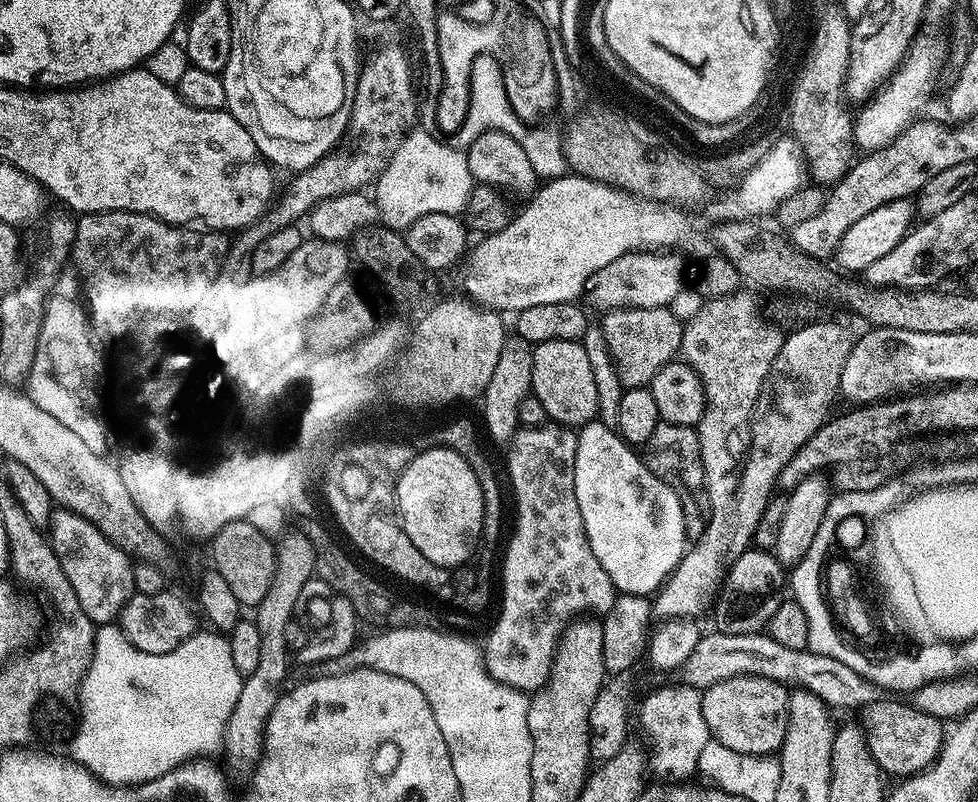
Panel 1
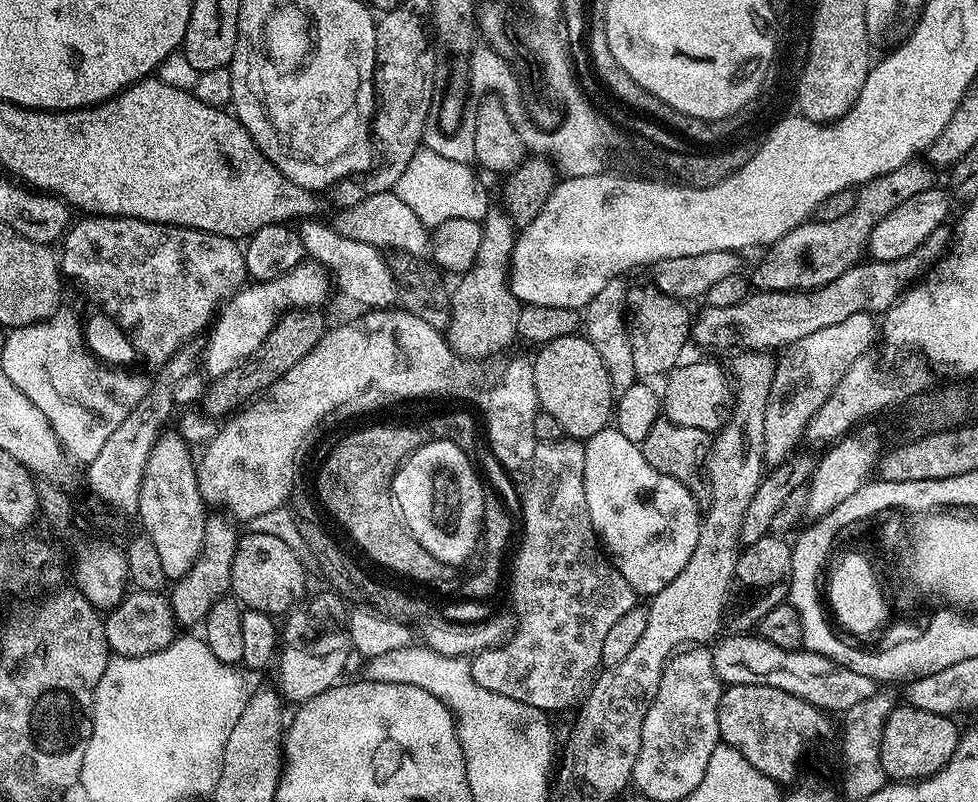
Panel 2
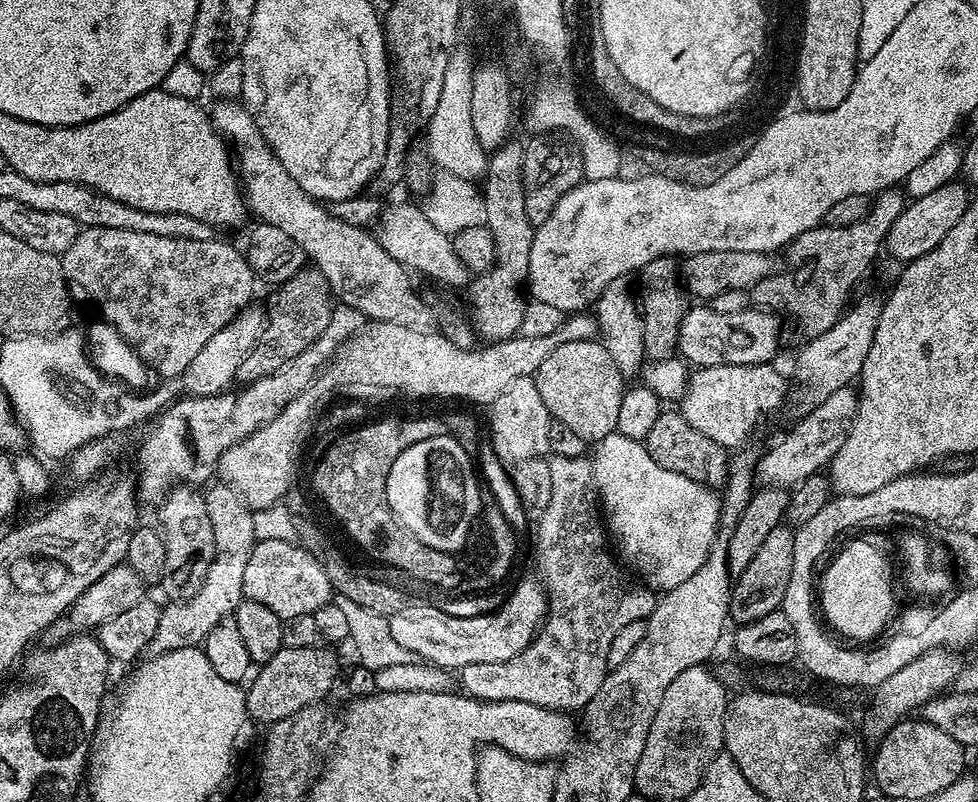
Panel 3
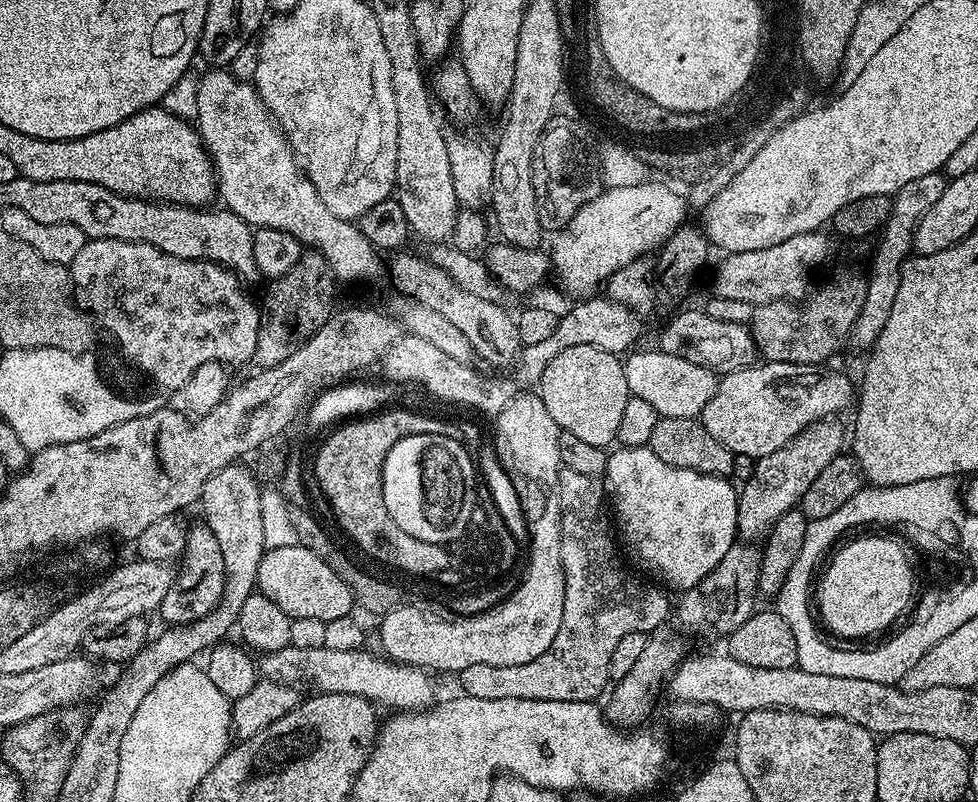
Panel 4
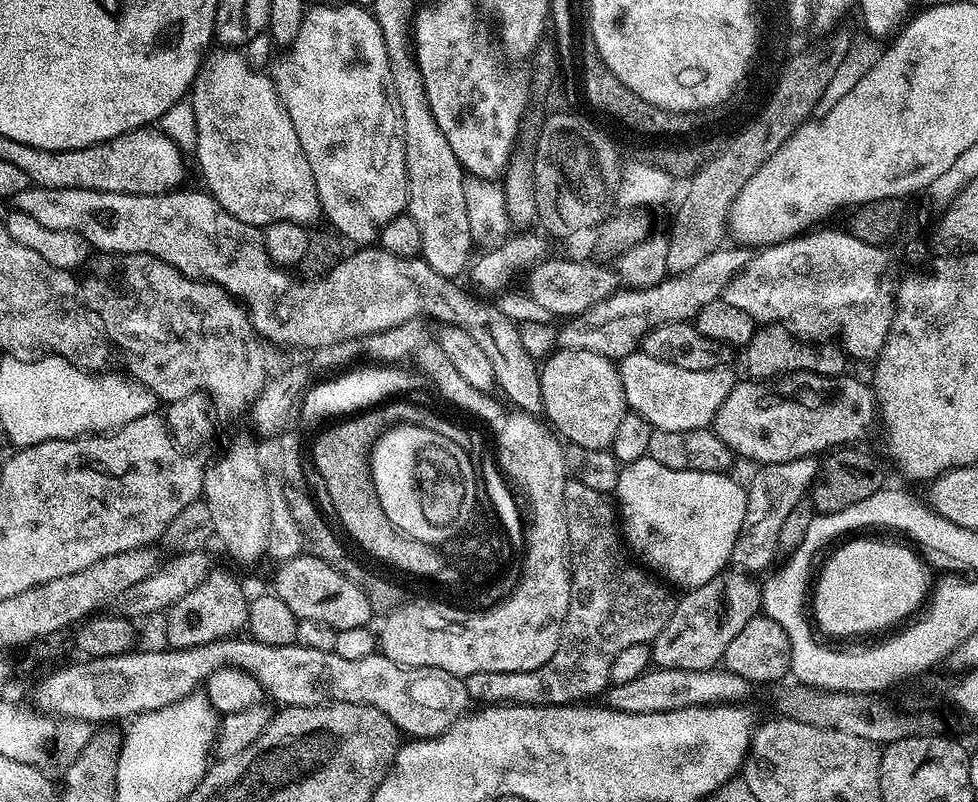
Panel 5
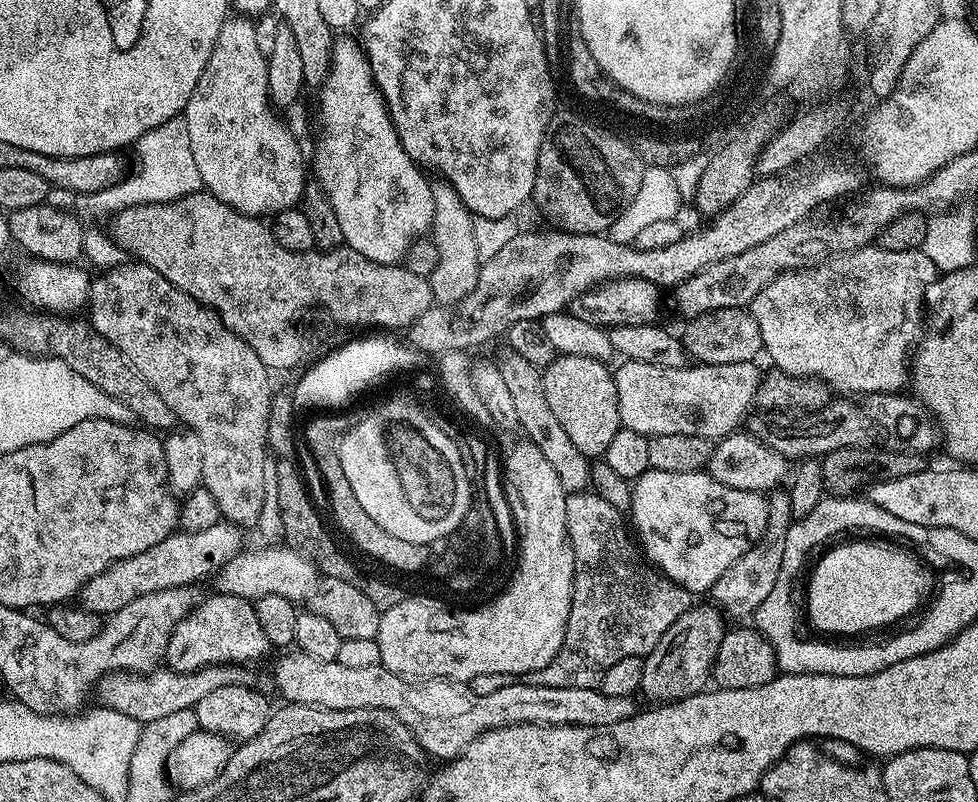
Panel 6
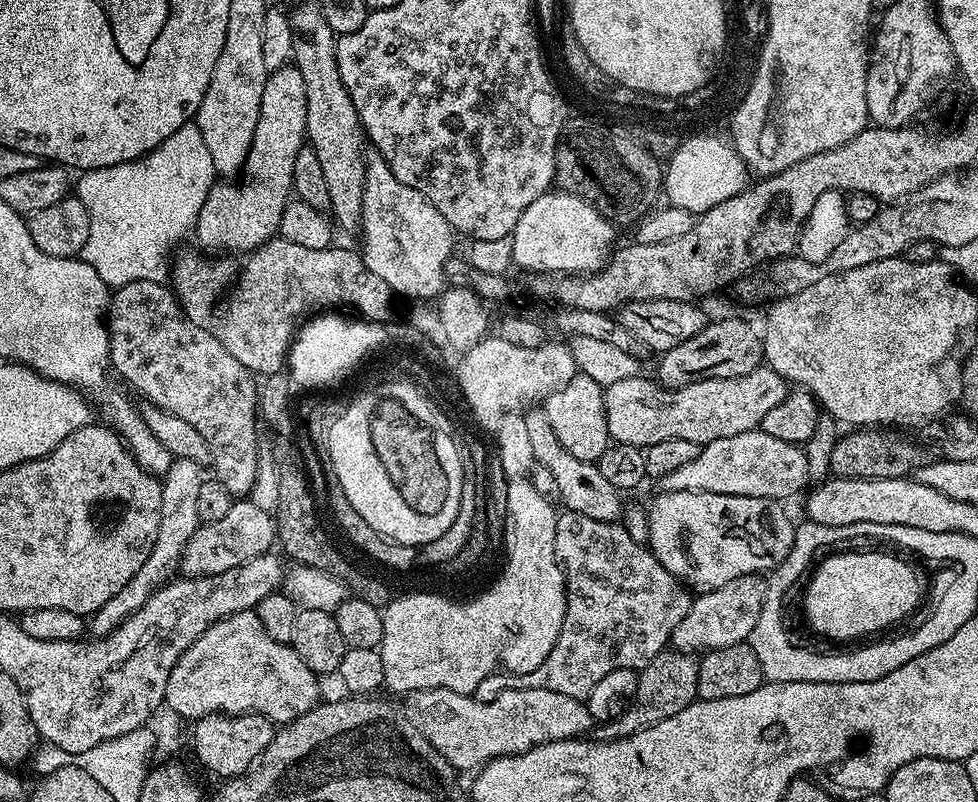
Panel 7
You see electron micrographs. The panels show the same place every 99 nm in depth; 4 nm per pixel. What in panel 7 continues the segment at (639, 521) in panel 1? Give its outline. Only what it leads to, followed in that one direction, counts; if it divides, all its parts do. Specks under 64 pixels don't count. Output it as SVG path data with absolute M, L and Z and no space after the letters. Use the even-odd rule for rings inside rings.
M694 490L660 492L657 497L648 508L650 538L647 547L651 548L658 562L662 562L662 566L666 566L666 570L693 593L718 590L718 586L726 586L726 582L734 582L734 578L771 573L794 546L796 524L784 513L785 505L775 500Z

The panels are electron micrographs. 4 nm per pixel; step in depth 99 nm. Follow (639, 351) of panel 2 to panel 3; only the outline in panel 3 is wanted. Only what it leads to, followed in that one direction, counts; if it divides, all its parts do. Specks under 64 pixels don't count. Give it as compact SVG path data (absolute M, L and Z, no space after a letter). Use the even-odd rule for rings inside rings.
M659 256L638 272L638 305L644 327L644 354L649 361L671 360L677 351L676 343L682 318L688 313L690 297L678 279L676 256Z

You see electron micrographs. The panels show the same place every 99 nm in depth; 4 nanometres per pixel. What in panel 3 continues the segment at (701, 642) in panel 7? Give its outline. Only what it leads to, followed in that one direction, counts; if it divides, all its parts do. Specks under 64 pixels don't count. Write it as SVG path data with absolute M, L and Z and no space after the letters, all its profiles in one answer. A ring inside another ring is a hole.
M851 387L839 388L814 411L803 413L799 417L800 421L765 456L761 455L757 459L756 484L766 488L788 490L827 469L838 454L842 442L846 442L846 434L856 416L857 403L857 393Z

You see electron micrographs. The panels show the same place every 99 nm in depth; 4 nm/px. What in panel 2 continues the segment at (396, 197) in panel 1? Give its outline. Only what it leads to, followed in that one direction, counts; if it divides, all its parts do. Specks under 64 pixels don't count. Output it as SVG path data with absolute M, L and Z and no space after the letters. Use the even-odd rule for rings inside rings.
M422 148L407 164L395 186L396 196L405 202L425 227L433 228L450 218L483 221L490 210L487 192L480 188L477 176L467 164L450 162L432 151Z

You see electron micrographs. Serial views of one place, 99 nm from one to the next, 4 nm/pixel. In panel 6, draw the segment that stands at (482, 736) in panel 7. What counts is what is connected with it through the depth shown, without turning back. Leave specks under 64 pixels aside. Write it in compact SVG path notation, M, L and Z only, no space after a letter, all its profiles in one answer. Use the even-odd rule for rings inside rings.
M299 650L289 651L276 665L272 668L272 680L276 683L276 688L280 691L281 701L289 704L305 704L311 708L329 708L330 710L354 710L355 708L381 708L390 714L394 714L397 718L407 726L414 734L414 738L418 738L418 742L424 747L429 757L440 759L440 762L451 762L457 756L461 756L470 745L472 745L480 736L486 732L493 732L495 728L509 728L512 724L549 724L550 726L614 726L614 722L622 722L626 718L635 716L638 711L637 702L631 696L623 696L622 698L614 698L602 694L599 687L583 688L582 686L534 686L527 682L510 682L506 686L502 686L502 690L494 690L494 694L474 694L474 690L470 690L467 683L459 680L446 680L443 678L409 678L407 676L399 676L390 670L386 670L383 664L378 663L374 666L361 666L359 670L354 670L351 666L342 666L336 660L330 662L321 662L318 658L310 658L304 652Z

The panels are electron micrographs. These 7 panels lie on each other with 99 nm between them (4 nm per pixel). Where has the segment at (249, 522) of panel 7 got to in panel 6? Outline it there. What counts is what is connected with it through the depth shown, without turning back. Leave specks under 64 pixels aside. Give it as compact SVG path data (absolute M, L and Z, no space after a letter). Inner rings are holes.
M221 522L210 526L207 530L197 532L173 531L172 535L158 542L158 546L150 546L150 550L142 550L126 560L114 562L102 574L90 578L80 591L79 603L88 612L111 614L122 610L126 602L134 602L134 598L142 598L142 594L154 594L154 590L170 590L187 584L195 585L196 580L214 574L224 567L230 558L234 558L245 547L241 525Z

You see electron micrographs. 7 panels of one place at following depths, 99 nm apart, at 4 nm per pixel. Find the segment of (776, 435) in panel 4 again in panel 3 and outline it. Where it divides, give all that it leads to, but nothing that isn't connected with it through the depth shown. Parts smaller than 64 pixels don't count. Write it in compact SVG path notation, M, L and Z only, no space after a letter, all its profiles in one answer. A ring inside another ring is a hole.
M771 363L767 364L723 364L722 366L710 366L709 368L696 368L689 375L688 389L684 391L682 399L678 404L680 415L694 426L694 430L706 434L706 438L714 438L718 446L726 450L736 450L741 447L740 444L767 416L772 416L784 404L784 399L789 399L790 388L784 381L784 376L778 369L772 368Z

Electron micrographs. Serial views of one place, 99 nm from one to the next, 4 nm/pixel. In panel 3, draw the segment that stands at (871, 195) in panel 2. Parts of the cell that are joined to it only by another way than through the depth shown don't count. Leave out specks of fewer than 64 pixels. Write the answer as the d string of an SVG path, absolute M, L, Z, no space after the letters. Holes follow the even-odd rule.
M899 187L883 188L875 193L865 217L853 225L821 226L803 232L786 249L792 269L781 276L773 274L758 281L750 290L751 303L779 309L785 317L793 316L796 328L804 338L826 334L826 330L830 330L849 307L848 295L852 287L867 274L872 259L882 252L890 226L894 226L898 214L902 214L905 203L905 193Z

